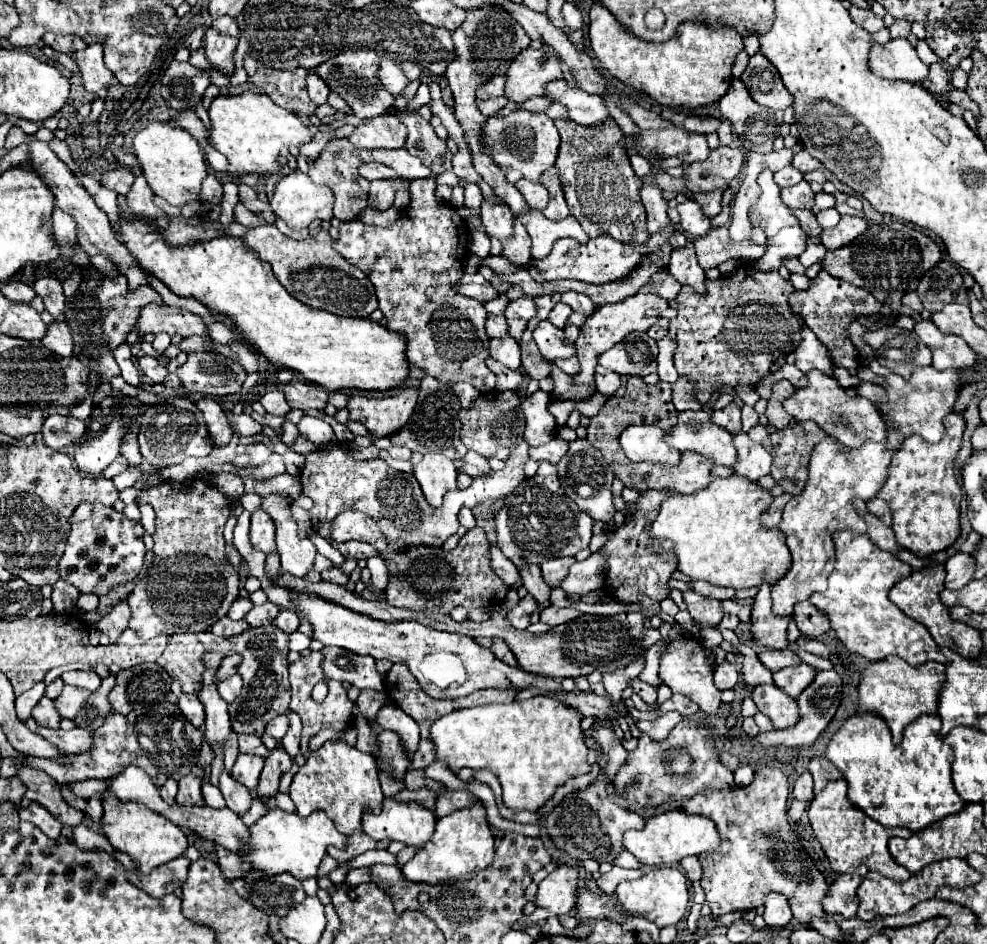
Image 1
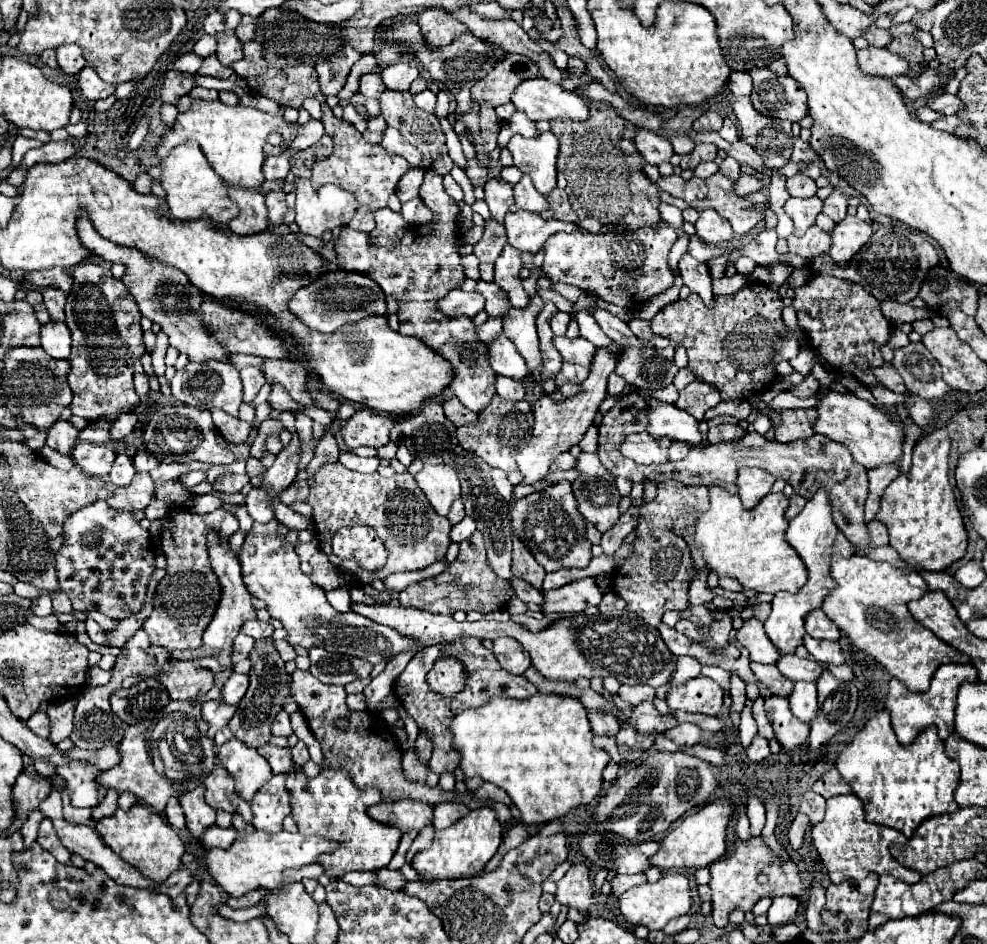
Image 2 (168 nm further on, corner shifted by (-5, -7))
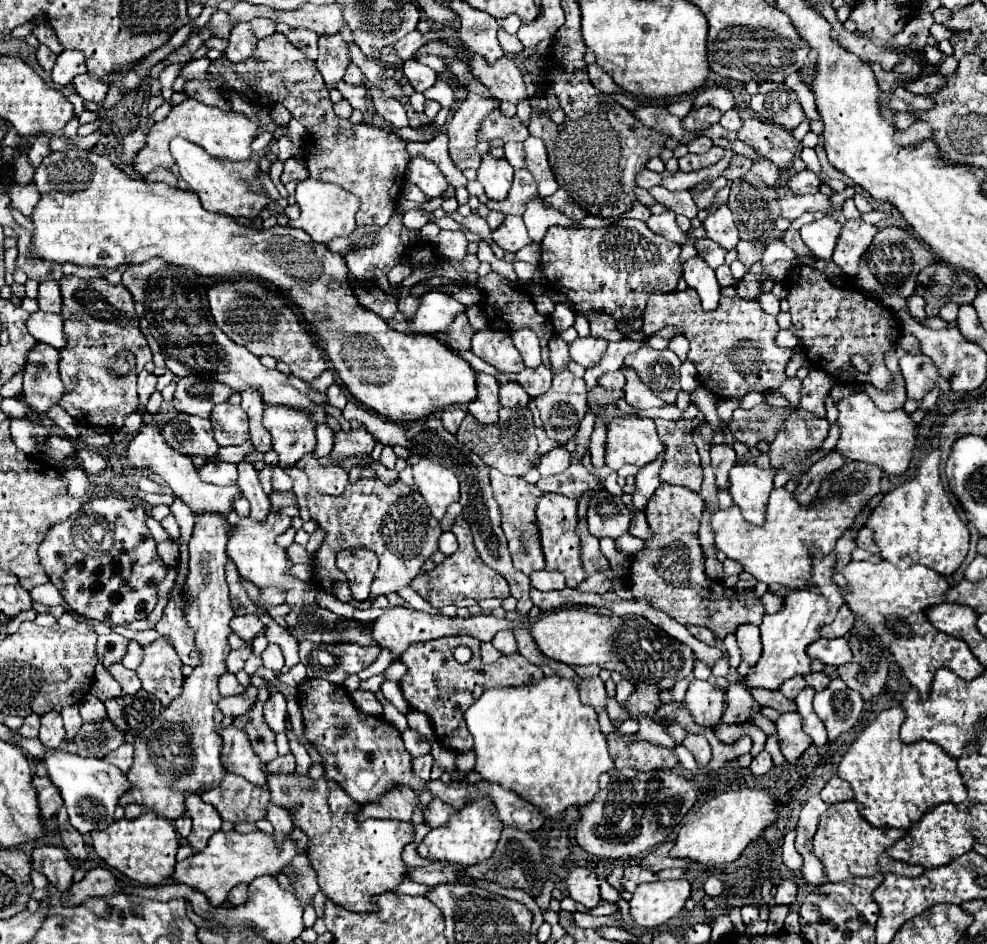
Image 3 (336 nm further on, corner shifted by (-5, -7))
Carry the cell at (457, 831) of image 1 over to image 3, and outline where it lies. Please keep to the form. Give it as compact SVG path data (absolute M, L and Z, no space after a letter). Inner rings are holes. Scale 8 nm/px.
M476 799L470 805L464 805L460 811L456 811L448 823L432 829L418 845L418 853L424 859L434 857L438 861L452 861L458 865L476 865L494 853L502 827L504 825L500 825L500 819L496 817L496 807L492 805L492 801Z

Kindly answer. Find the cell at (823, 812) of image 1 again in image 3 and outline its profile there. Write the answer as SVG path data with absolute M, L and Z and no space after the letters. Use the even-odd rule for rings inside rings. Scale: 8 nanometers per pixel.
M854 801L834 803L820 817L818 831L814 835L814 855L822 861L824 873L830 881L846 881L854 877L872 877L876 873L894 871L894 859L886 855L886 845L898 841L904 829L878 829L864 821Z

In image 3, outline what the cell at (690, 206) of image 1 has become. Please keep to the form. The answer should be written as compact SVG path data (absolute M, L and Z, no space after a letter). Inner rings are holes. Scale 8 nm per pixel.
M724 205L720 209L716 209L714 213L708 215L708 219L704 221L704 227L706 227L706 235L708 239L716 241L720 247L724 249L734 249L736 243L740 241L738 239L738 229L736 229L736 223L732 219L732 213L730 209Z

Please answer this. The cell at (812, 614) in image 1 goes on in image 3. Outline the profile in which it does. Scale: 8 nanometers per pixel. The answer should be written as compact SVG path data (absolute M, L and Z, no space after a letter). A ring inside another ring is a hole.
M844 603L844 605L840 607L836 619L834 619L830 625L826 625L826 627L820 629L820 635L826 637L826 639L836 639L836 637L848 635L852 627L854 627L854 615L852 615L850 607Z

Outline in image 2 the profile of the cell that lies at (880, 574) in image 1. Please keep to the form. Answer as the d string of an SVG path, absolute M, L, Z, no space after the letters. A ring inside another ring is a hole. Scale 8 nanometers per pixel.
M834 553L834 557L832 557L832 579L836 581L836 589L824 599L822 611L838 625L838 629L848 637L848 641L856 649L860 649L862 653L876 659L892 677L900 679L900 683L904 687L908 687L910 691L926 691L934 671L942 663L968 663L966 655L962 655L960 651L954 651L950 645L940 641L932 631L928 631L926 627L918 625L912 619L906 603L912 601L912 599L920 599L922 593L928 591L924 579L914 569L898 569L890 563L874 561L866 555L852 555L852 557L846 559L846 557L840 557L840 555Z

